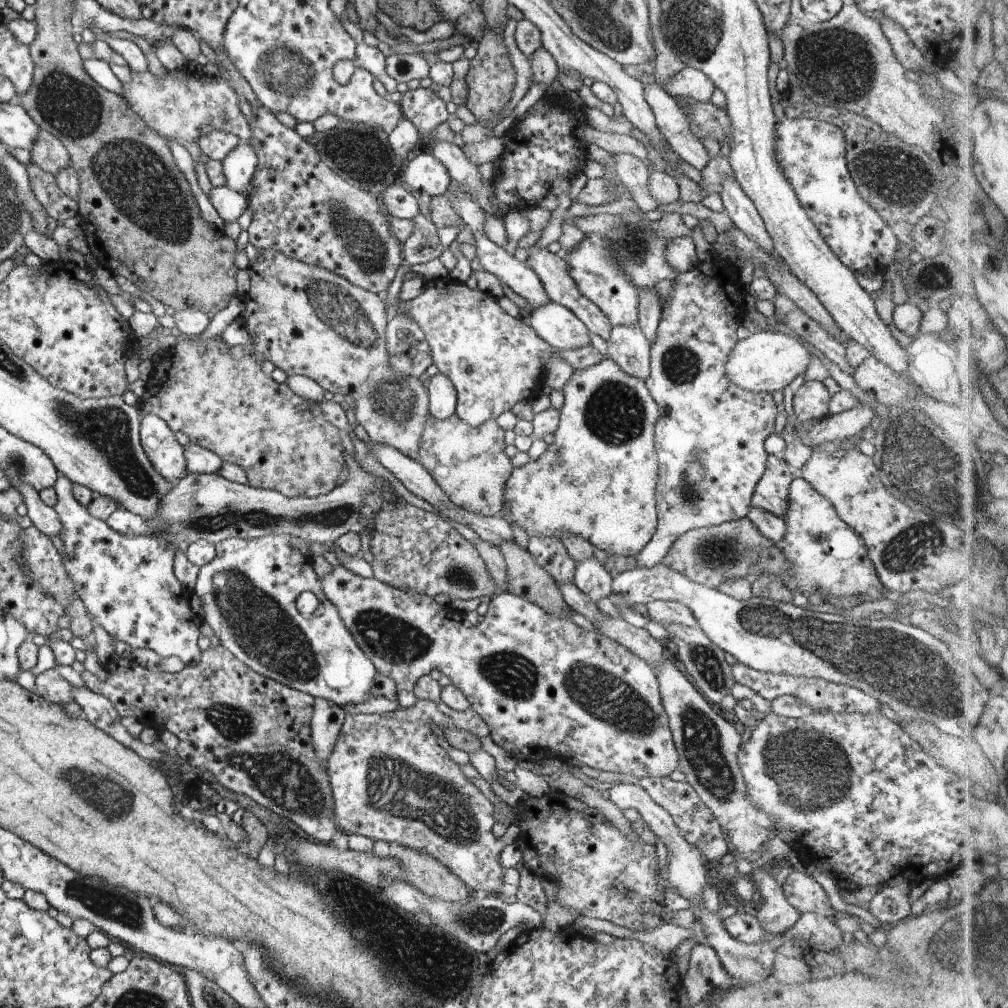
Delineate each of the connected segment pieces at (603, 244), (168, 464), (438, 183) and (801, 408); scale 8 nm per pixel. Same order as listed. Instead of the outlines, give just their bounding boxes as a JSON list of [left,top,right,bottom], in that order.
[[563,235,639,327],[139,414,187,480],[400,149,451,201],[794,381,830,421]]

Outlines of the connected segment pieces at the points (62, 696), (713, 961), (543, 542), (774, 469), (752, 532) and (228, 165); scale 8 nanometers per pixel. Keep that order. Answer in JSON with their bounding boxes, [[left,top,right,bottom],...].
[[35,668,73,705],[683,944,730,1007],[527,536,576,582],[751,454,793,518],[661,517,773,589],[222,139,258,195]]

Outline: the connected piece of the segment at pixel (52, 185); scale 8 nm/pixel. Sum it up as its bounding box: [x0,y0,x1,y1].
[25,163,80,223]

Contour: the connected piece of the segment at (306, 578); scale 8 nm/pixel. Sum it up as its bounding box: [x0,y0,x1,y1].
[195,534,377,707]

